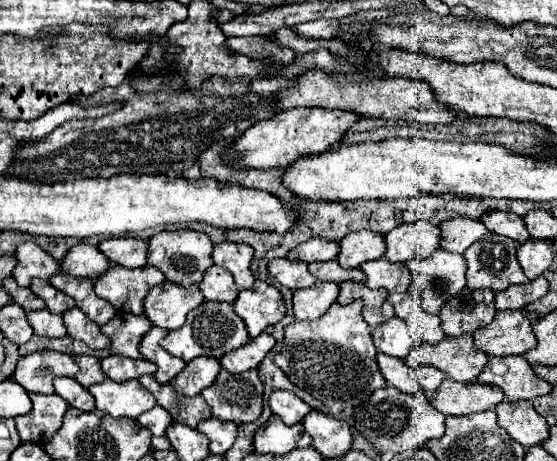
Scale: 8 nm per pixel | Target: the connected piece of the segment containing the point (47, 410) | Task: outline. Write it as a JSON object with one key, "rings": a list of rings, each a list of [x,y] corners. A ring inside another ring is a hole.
{"rings":[[[32,393],[32,411],[28,415],[16,417],[16,429],[22,439],[22,443],[32,441],[38,445],[46,445],[46,441],[62,427],[62,417],[68,409],[68,403],[52,393],[52,395],[40,395]]]}

